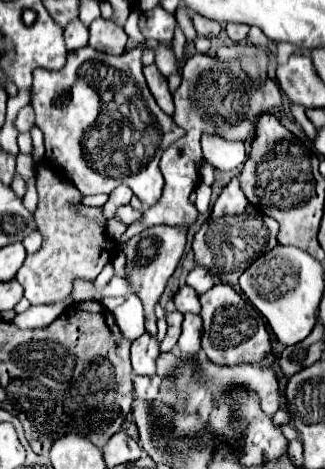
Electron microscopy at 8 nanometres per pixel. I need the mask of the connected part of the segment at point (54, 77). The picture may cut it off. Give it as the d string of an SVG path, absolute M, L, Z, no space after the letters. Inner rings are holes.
M145 41L143 47L135 47L131 51L125 51L119 57L105 55L101 51L95 51L93 47L81 47L77 51L69 53L69 61L61 71L47 71L37 69L33 73L33 87L31 87L31 107L35 109L35 125L45 135L45 161L61 175L73 181L75 187L83 195L109 195L115 187L127 185L145 207L151 207L159 201L161 189L163 189L163 175L159 169L161 153L183 135L183 129L175 125L175 121L165 115L159 105L155 103L153 95L147 89L145 77L143 77L143 51L157 47L155 41ZM123 89L135 89L135 121L121 121L121 131L117 127L117 121L97 121L99 113L109 115L107 103L119 99L119 107L125 107L123 101L131 101L129 93Z

